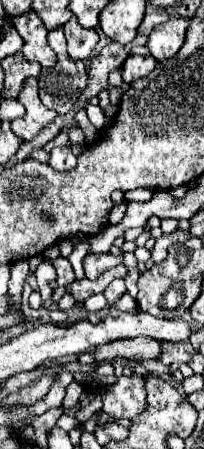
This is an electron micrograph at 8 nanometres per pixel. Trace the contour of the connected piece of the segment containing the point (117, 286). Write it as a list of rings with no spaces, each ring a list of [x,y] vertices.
[[[115,279],[115,281],[111,281],[109,287],[103,291],[103,295],[107,297],[107,303],[109,303],[109,305],[113,305],[123,293],[125,293],[125,283],[123,283],[123,279]]]

